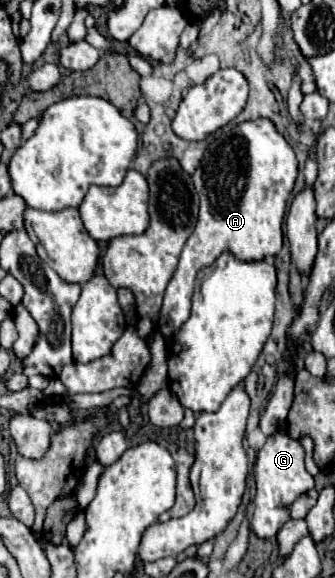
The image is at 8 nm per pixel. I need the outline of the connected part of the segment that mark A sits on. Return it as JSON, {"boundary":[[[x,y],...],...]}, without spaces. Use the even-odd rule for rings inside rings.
{"boundary":[[[256,119],[250,123],[230,125],[230,127],[224,127],[220,133],[216,133],[216,137],[210,141],[204,153],[200,167],[192,175],[194,189],[200,197],[200,215],[198,215],[194,233],[188,237],[180,253],[180,263],[176,267],[176,273],[164,291],[164,303],[162,303],[160,321],[158,321],[164,333],[168,333],[166,329],[170,327],[176,335],[182,323],[186,323],[186,319],[190,317],[190,299],[194,291],[196,273],[204,267],[210,267],[224,251],[230,251],[240,261],[262,261],[266,257],[278,255],[278,251],[282,249],[282,221],[286,213],[286,203],[292,193],[296,175],[298,175],[298,161],[294,157],[294,151],[282,139],[282,135],[274,131],[274,125],[268,119]]]}

